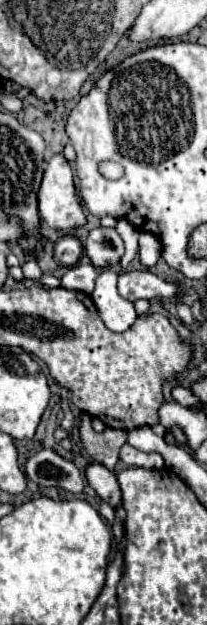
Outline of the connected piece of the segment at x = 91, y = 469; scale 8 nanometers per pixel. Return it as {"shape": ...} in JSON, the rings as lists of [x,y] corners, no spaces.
{"shape":[[[90,462],[86,466],[86,480],[88,484],[96,490],[96,494],[108,502],[112,508],[118,508],[122,504],[122,492],[120,492],[120,484],[116,480],[116,476],[106,470],[104,466],[96,464],[96,462]]]}

